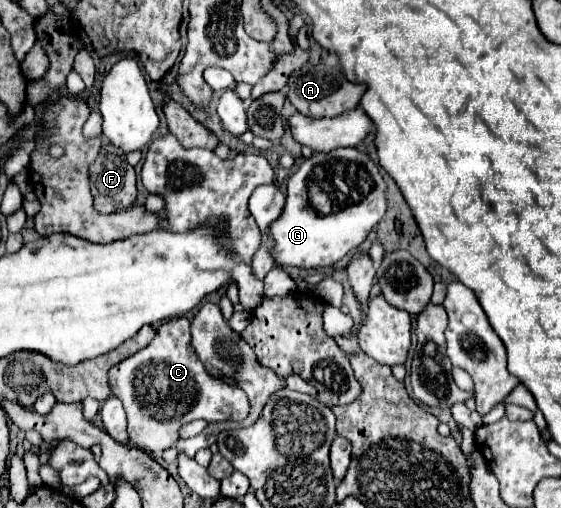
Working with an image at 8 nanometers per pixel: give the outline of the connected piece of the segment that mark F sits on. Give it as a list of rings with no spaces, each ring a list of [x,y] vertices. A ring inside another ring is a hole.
[[[103,145],[97,161],[91,165],[91,193],[95,197],[95,209],[101,213],[115,213],[129,209],[137,199],[137,175],[127,163],[123,151],[113,145]]]

